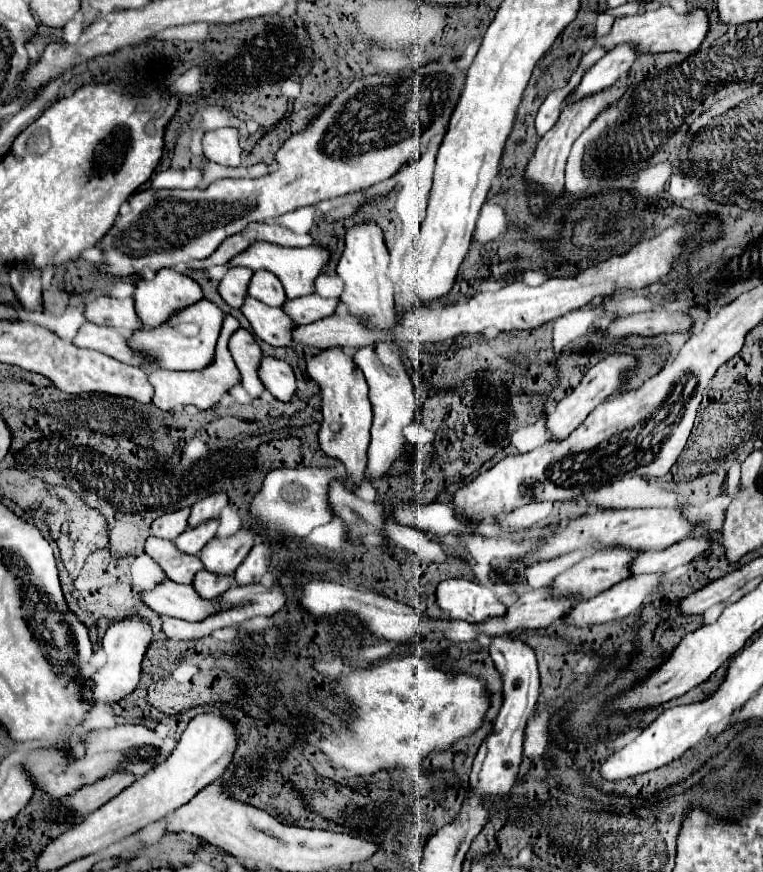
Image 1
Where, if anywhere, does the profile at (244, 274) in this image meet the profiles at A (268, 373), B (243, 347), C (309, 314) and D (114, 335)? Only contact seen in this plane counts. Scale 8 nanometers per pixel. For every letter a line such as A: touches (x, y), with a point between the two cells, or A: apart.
A: apart
B: apart
C: apart
D: apart

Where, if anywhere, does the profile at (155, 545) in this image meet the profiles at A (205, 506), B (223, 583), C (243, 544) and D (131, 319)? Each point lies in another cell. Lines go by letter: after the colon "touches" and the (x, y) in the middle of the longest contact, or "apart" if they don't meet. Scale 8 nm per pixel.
A: apart
B: touches (196, 574)
C: touches (201, 561)
D: apart

